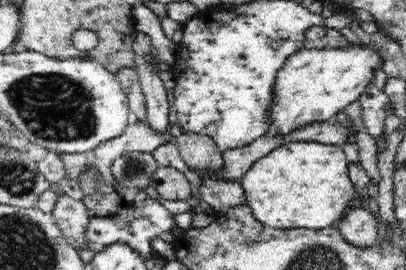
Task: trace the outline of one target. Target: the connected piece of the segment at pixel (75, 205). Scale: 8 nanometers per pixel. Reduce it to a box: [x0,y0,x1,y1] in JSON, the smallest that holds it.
[52,192,90,250]

